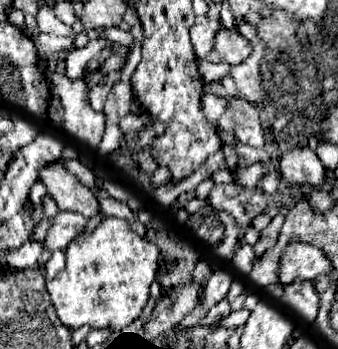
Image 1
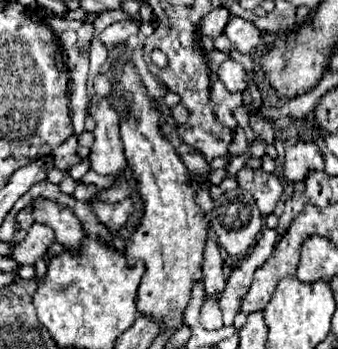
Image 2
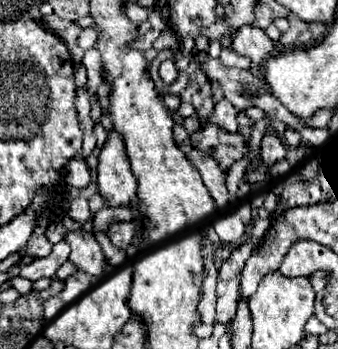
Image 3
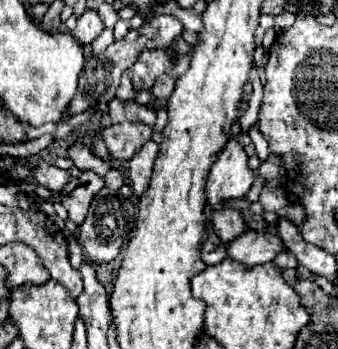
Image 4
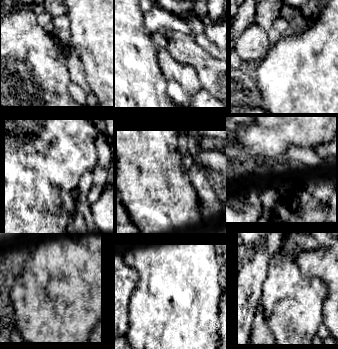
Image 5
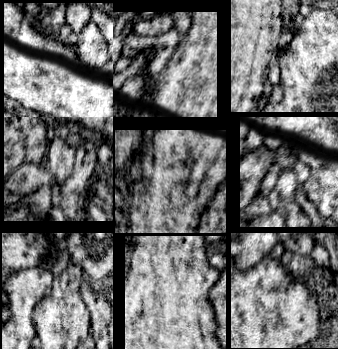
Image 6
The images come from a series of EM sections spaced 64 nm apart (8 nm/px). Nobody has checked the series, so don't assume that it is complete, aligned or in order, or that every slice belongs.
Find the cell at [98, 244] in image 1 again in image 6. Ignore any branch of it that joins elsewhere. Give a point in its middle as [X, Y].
[253, 314]

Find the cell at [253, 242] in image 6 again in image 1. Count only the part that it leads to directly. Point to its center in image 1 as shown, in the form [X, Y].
[68, 192]

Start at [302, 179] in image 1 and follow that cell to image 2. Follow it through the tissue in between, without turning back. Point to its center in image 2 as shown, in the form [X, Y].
[300, 159]

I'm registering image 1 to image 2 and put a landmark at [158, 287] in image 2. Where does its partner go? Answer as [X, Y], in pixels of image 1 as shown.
[170, 275]

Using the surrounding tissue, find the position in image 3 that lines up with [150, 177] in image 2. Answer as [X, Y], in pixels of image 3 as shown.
[159, 191]

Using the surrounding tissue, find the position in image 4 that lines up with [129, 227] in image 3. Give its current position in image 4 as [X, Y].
[213, 213]

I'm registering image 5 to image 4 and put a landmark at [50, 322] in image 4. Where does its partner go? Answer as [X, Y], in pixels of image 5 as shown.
[293, 306]

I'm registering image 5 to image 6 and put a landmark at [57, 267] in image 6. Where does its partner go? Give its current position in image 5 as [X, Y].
[293, 252]

